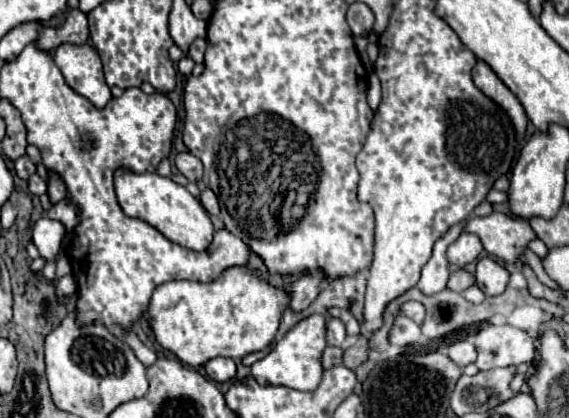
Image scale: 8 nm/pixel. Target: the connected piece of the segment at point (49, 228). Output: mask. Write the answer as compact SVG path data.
M49 216L39 218L33 226L33 244L37 246L39 254L47 260L47 266L43 270L43 276L47 280L55 278L55 260L63 236L65 236L65 226L59 220L53 220Z

